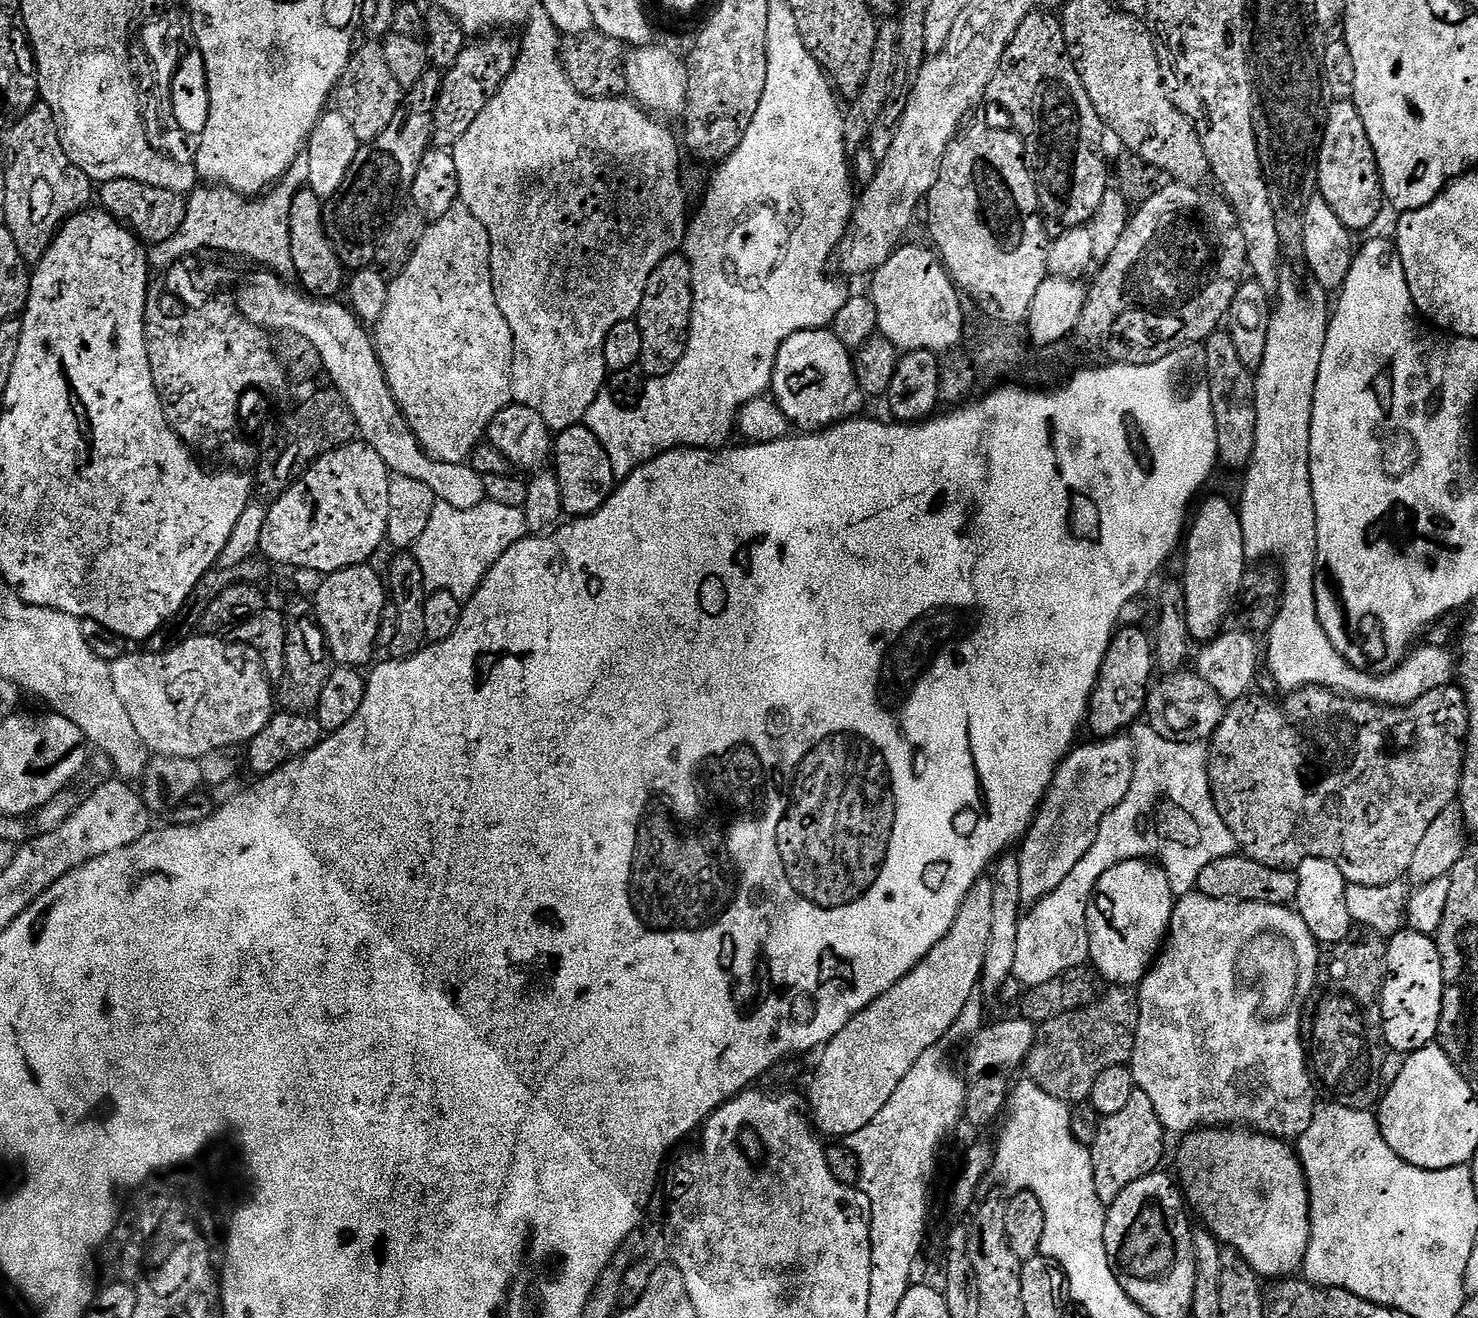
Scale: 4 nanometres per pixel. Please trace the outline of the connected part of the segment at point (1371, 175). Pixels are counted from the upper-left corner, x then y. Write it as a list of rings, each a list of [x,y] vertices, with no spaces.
[[[1345,102],[1332,110],[1336,113],[1336,124],[1327,129],[1327,143],[1321,143],[1319,148],[1318,159],[1314,164],[1314,180],[1316,176],[1317,182],[1324,184],[1319,186],[1318,192],[1325,196],[1334,214],[1347,229],[1359,234],[1379,218],[1380,207],[1385,207],[1384,187],[1380,185],[1375,152],[1355,107]]]

